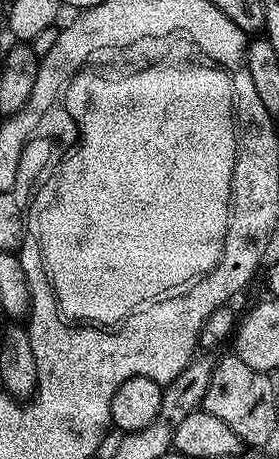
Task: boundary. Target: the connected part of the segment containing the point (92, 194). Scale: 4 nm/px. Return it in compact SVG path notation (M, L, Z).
M186 30L134 39L132 44L127 44L126 50L119 50L117 44L103 45L88 56L88 61L80 73L76 73L64 96L66 111L78 126L78 148L58 168L53 168L54 176L50 175L35 190L33 199L24 211L25 234L38 249L42 283L46 283L46 291L50 291L51 295L50 303L54 303L54 323L62 323L66 331L90 331L90 335L110 335L110 339L118 339L134 315L146 315L146 311L154 311L154 307L172 303L174 299L186 299L186 295L194 295L198 283L206 282L220 267L230 267L226 244L229 242L230 227L233 227L234 211L237 211L235 179L238 151L242 151L242 123L238 123L235 74L235 70L203 50L202 44Z

